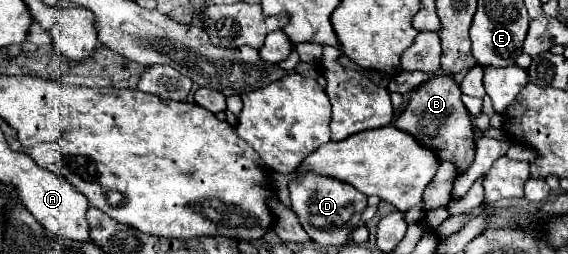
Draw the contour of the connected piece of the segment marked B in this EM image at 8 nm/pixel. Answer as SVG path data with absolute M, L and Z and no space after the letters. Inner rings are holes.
M434 75L426 83L412 89L408 105L398 115L394 125L398 129L404 129L410 135L414 135L422 145L428 145L430 149L436 149L438 155L444 161L456 163L458 171L462 173L462 169L470 167L476 147L474 147L472 115L466 111L460 97L462 97L462 91L450 75Z

